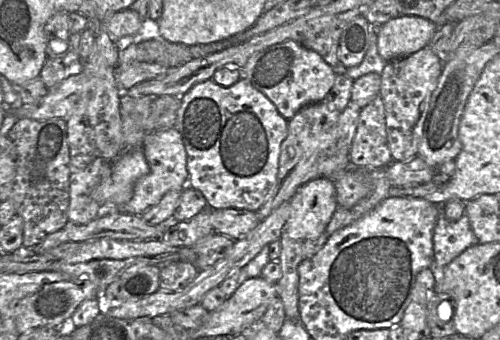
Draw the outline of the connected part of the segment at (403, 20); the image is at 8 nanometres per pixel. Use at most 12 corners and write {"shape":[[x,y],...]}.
{"shape":[[392,18],[377,34],[387,62],[429,45],[435,23]]}

